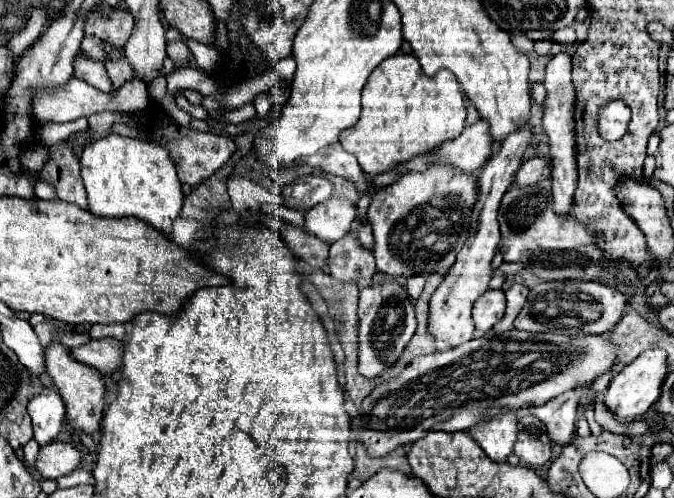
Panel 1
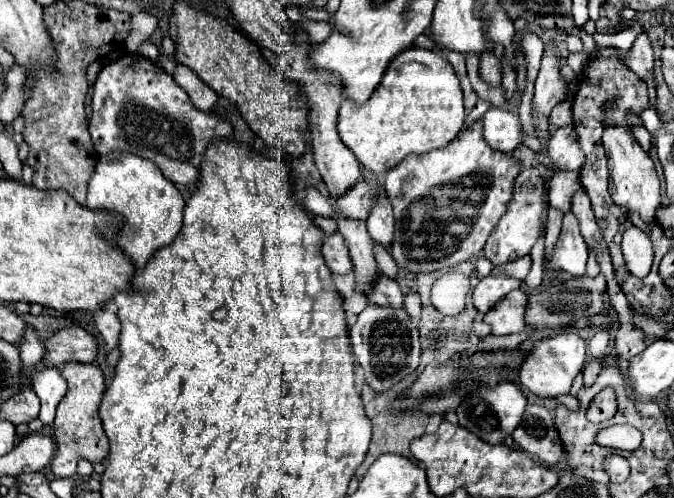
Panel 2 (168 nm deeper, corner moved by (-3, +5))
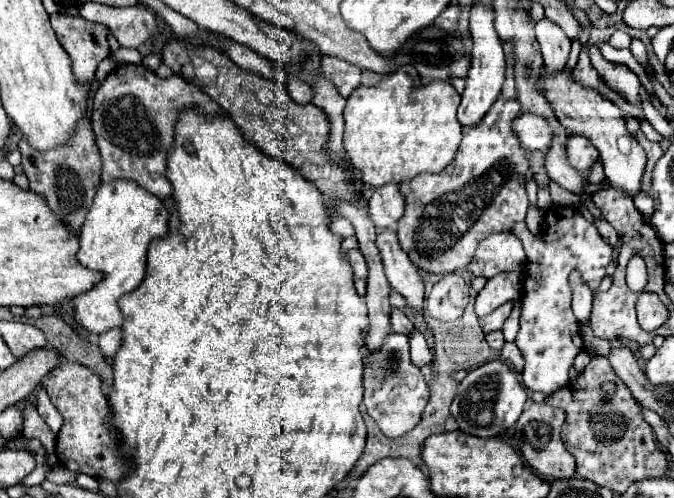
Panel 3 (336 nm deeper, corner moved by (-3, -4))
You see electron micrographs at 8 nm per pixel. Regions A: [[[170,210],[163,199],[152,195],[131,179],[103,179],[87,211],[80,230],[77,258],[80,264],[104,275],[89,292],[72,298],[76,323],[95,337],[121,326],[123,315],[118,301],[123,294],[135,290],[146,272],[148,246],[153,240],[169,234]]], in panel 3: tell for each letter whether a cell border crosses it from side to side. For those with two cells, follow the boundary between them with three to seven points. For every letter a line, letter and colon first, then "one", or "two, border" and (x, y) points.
A: one

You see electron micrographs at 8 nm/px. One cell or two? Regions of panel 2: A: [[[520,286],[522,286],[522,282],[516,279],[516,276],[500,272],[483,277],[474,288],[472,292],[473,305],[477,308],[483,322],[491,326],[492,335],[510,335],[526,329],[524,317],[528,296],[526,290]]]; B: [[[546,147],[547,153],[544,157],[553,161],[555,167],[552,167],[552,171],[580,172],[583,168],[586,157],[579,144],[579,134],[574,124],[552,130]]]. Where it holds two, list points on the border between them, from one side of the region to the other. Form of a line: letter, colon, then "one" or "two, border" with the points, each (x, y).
A: two, border (520, 287), (509, 290), (480, 316)
B: one

